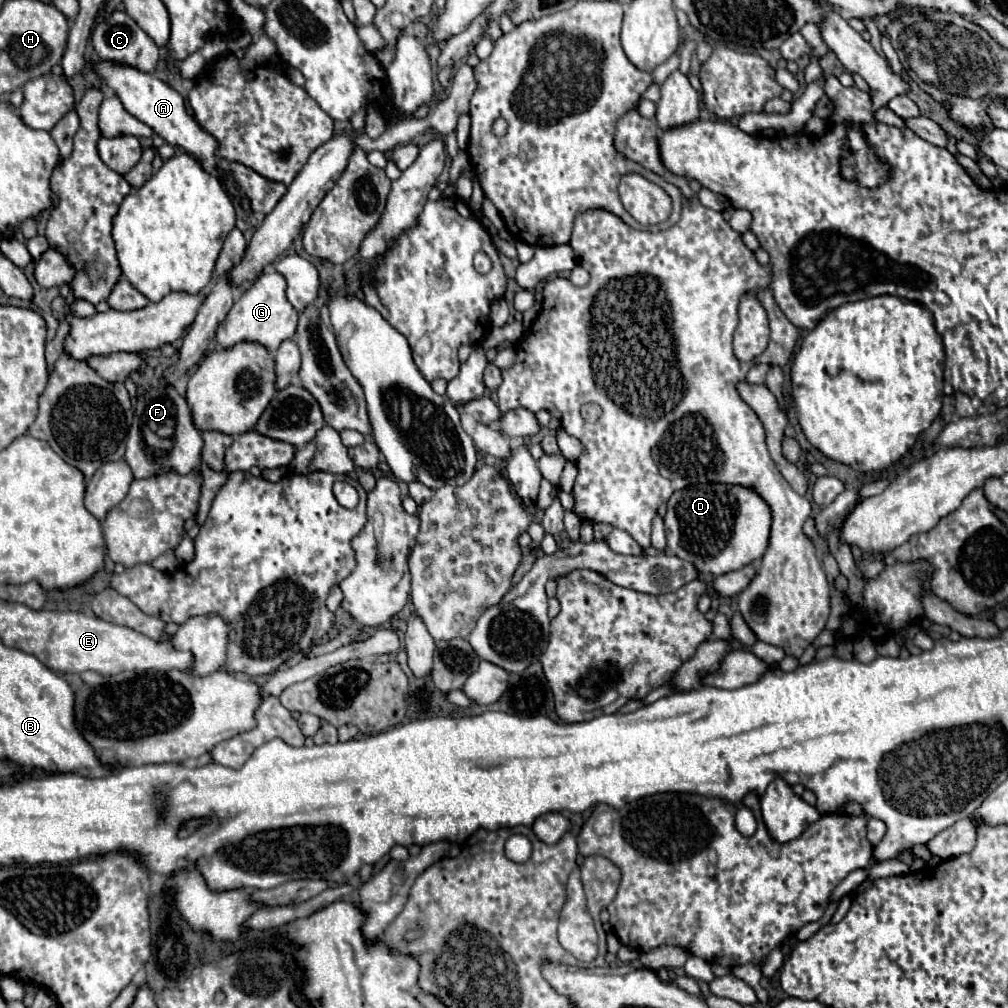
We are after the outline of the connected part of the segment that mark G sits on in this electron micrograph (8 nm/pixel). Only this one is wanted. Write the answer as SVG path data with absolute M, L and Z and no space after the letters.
M268 271L262 273L250 287L240 295L240 299L232 305L228 311L224 323L216 331L216 341L224 349L234 347L236 343L250 341L250 343L260 343L264 345L270 353L274 353L282 341L292 339L298 323L298 313L296 309L288 303L286 299L286 281L280 273Z

